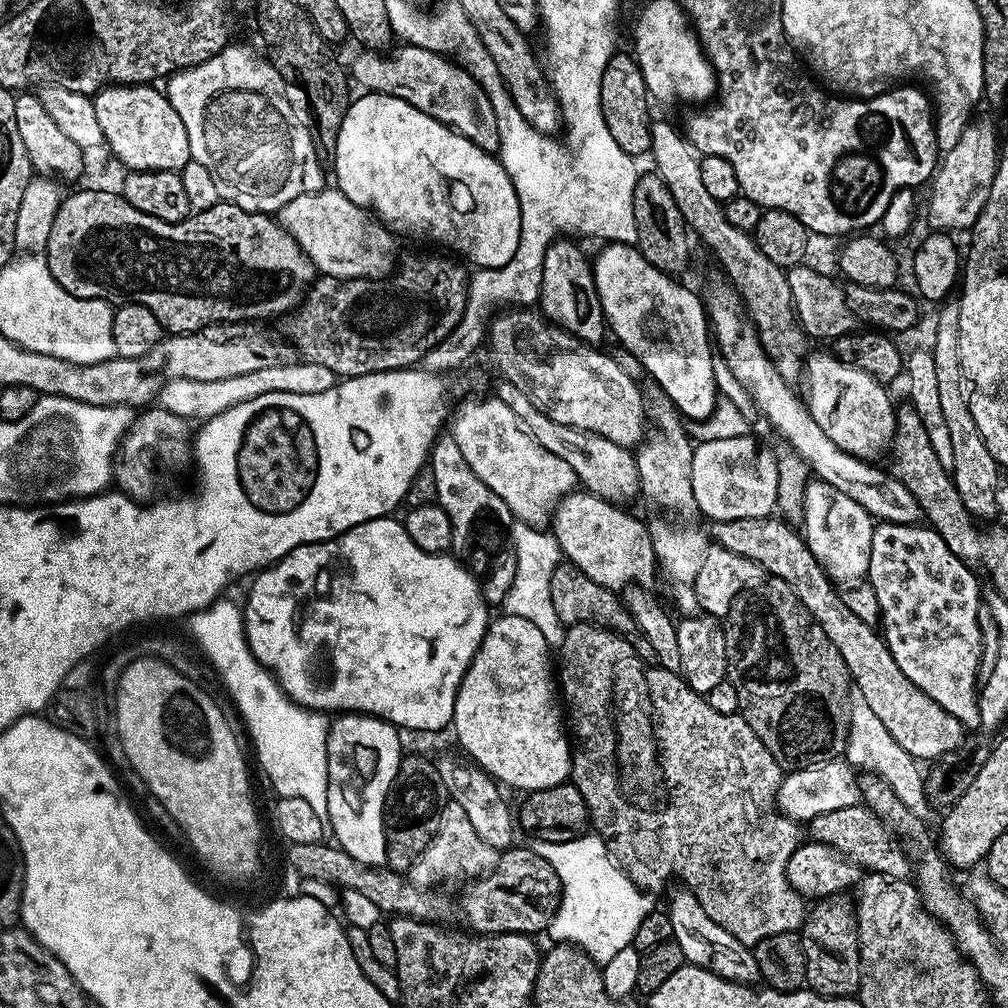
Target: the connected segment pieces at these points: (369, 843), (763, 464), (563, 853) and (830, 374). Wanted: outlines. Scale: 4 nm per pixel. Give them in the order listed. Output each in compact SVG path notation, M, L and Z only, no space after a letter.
M359 712L340 714L331 721L328 730L328 789L326 790L327 827L336 835L335 843L350 858L362 866L380 866L386 861L384 837L384 799L400 769L402 751L400 736L395 724L379 716L365 716Z
M752 434L734 438L719 438L714 441L702 441L692 449L693 488L697 510L701 517L709 516L709 521L723 522L734 518L762 518L777 511L778 498L778 462L776 452L768 449Z
M585 834L577 840L557 844L537 839L534 847L554 866L560 879L560 902L548 923L547 935L552 935L553 941L576 945L601 966L610 962L618 950L629 947L638 926L642 926L642 918L653 911L653 897L637 888L620 869L603 840L595 834Z
M813 351L807 357L804 372L810 380L806 405L826 437L846 454L874 462L882 452L887 453L895 435L897 409L892 408L889 389L879 384L866 370L846 366L831 351Z

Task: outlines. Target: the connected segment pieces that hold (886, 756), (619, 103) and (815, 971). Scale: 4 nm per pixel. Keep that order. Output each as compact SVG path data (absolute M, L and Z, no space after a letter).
M853 693L849 699L848 720L848 742L844 755L846 761L855 769L868 770L870 771L868 773L886 781L894 790L895 796L916 818L924 822L925 825L935 825L939 821L940 814L925 793L926 778L923 771L919 770L921 768L919 763L892 738L889 730L875 715L874 710L870 709L860 693Z
M623 50L617 51L606 66L602 74L602 118L606 118L606 126L610 135L626 154L633 158L647 157L652 151L652 121L653 113L648 113L650 97L648 87L644 81L642 70L638 66L635 55L628 56Z
M829 898L817 903L807 913L798 935L806 954L807 987L824 996L857 995L860 987L860 929L856 926L856 909L844 898Z

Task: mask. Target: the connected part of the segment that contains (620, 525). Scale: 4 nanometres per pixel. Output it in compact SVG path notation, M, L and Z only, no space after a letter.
M573 490L556 505L550 521L550 531L560 544L561 553L575 568L594 578L594 582L613 590L619 589L619 584L648 586L652 575L658 572L658 559L652 545L649 525L640 521L638 517L623 512L624 510L612 501L603 500L601 496L594 496L587 490Z

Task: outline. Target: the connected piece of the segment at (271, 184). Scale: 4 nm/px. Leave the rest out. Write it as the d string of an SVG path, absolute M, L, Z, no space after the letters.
M229 46L193 68L181 68L167 77L166 95L174 110L178 110L182 126L186 126L192 160L210 170L220 200L247 212L276 214L294 198L307 192L319 192L326 180L320 169L322 156L313 129L284 93L285 77L259 51L256 52Z

